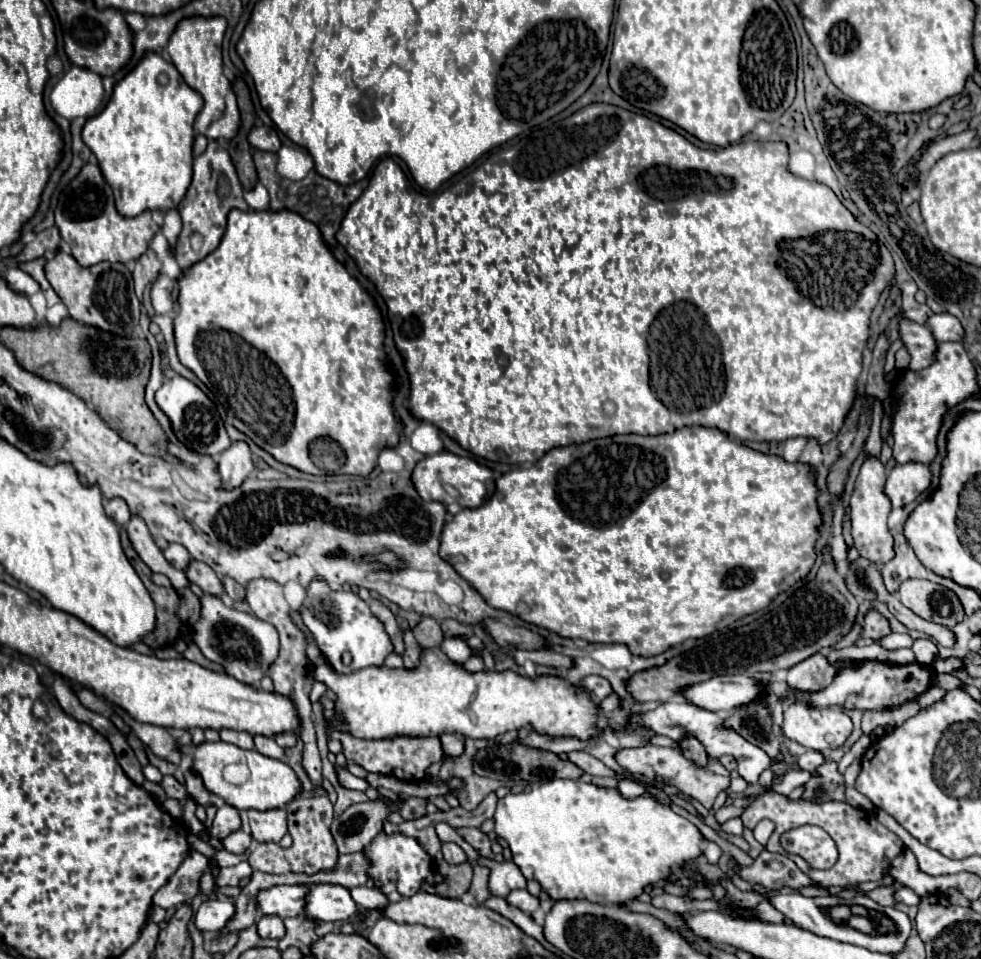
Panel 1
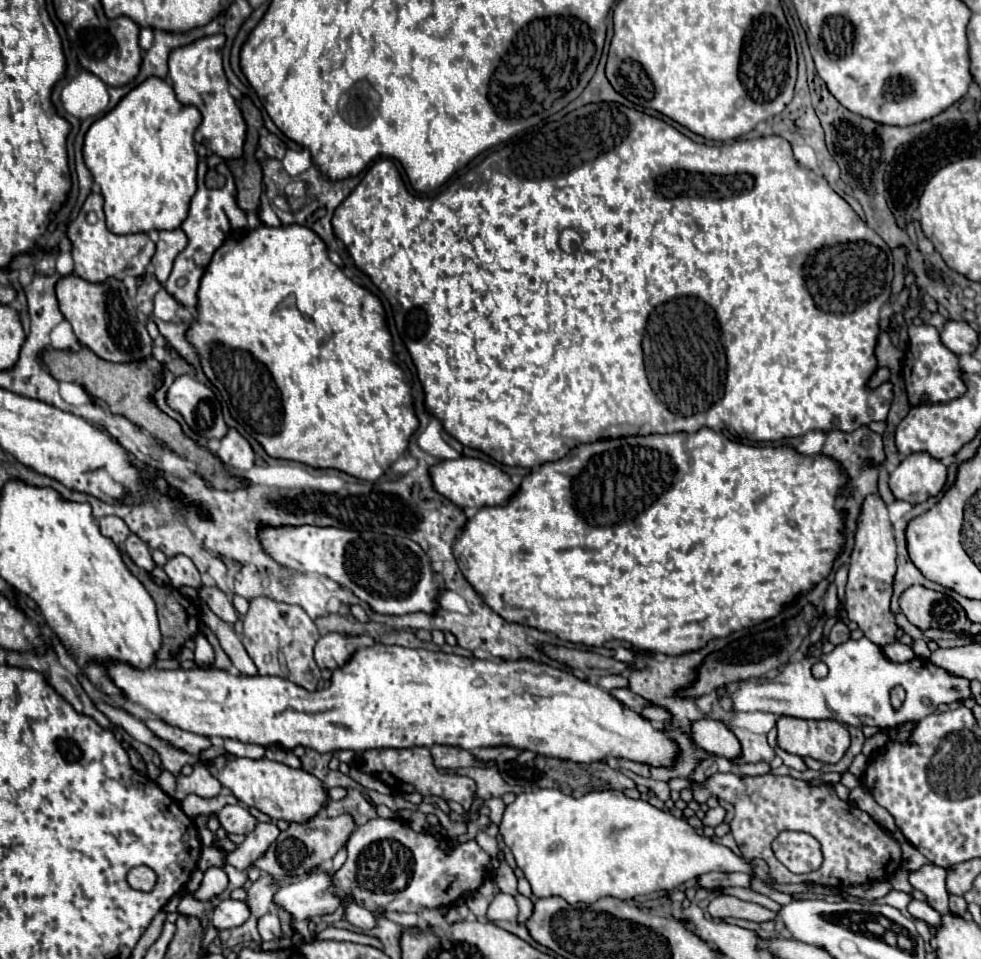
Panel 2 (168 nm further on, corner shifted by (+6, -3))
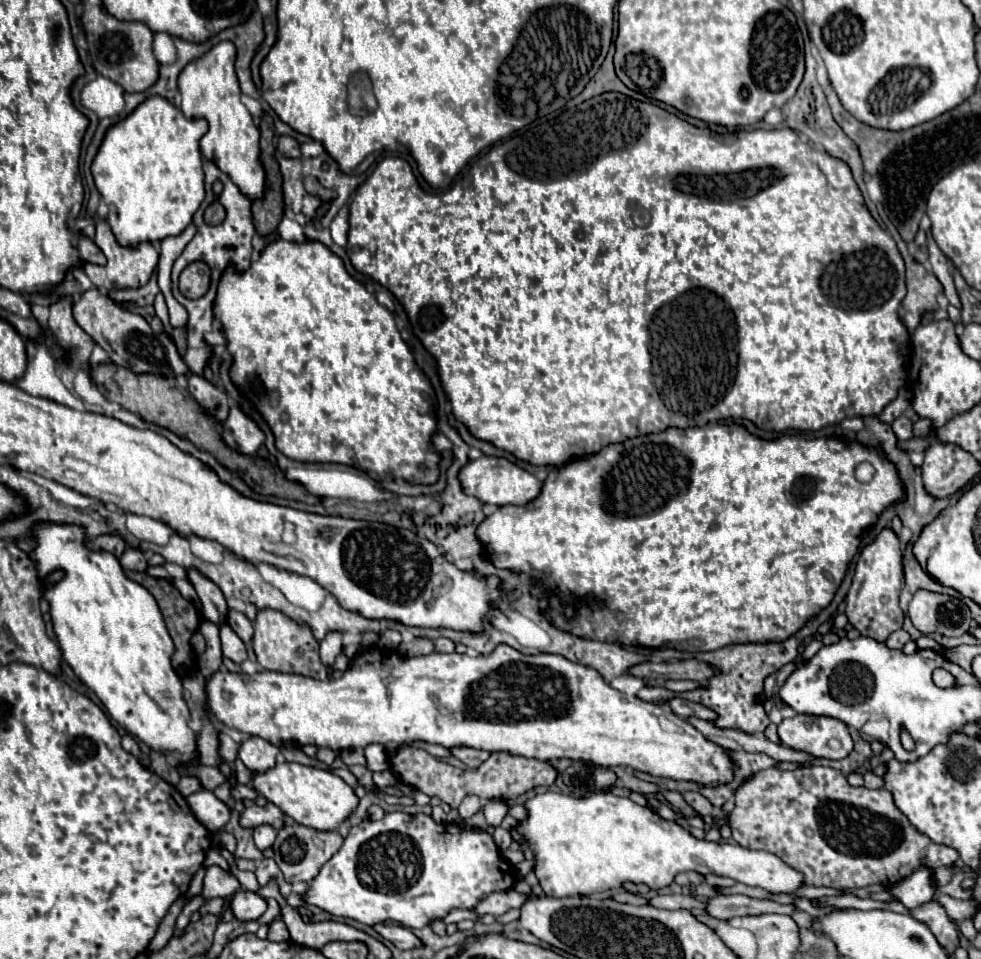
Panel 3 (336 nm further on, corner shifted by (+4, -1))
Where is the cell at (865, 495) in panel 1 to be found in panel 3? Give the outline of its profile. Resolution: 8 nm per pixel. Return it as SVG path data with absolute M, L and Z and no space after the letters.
M886 528L882 534L862 550L856 564L856 574L846 598L848 622L860 632L860 636L874 638L876 642L886 642L886 638L902 628L904 612L900 608L900 588L902 588L902 550L896 534Z

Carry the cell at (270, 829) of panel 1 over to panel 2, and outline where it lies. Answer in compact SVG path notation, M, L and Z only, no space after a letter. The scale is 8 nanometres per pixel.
M260 822L250 834L246 834L246 840L234 850L232 854L226 854L228 864L236 868L248 868L254 860L258 860L260 854L268 850L268 846L278 838L280 830L274 822Z

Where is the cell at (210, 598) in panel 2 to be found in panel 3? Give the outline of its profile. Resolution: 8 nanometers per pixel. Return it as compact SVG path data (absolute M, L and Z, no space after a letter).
M230 610L228 612L228 626L242 638L242 642L250 642L252 640L252 632L254 632L254 628L252 628L252 622L244 616L244 614L240 614L240 612L236 612L236 610Z

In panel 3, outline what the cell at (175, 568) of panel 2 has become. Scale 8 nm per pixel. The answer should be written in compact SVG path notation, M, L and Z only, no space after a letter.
M188 570L188 578L192 582L192 586L196 588L198 596L200 596L200 602L202 602L202 614L206 620L214 622L216 626L222 626L226 624L226 614L228 614L228 604L226 604L226 598L224 594L220 592L220 588L204 578L198 570Z

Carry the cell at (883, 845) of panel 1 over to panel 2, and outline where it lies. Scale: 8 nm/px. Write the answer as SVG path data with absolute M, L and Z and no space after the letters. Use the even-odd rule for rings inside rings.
M712 774L704 782L694 782L692 778L672 778L668 780L670 790L692 790L694 800L698 804L708 802L710 796L724 798L726 802L734 804L736 816L730 822L730 830L734 834L736 844L740 846L740 852L746 860L762 858L766 860L770 874L780 884L790 882L810 882L830 888L850 888L856 884L866 884L874 880L886 880L890 878L898 866L900 866L900 844L886 834L878 826L878 822L862 812L860 808L852 808L848 802L842 802L834 788L824 784L818 788L808 786L802 780L794 780L790 776L736 776L736 774ZM784 830L796 830L796 832L808 832L820 840L824 850L824 864L820 870L810 874L792 874L782 862L776 860L772 854L772 840L784 832Z

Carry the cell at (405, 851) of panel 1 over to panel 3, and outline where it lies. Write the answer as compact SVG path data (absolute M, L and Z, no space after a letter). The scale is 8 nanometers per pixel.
M388 812L382 820L364 820L350 830L342 848L322 866L320 874L310 882L306 902L334 914L358 920L362 924L402 924L406 928L424 928L432 920L442 920L452 908L472 910L492 892L506 892L516 884L516 868L502 858L500 848L492 836L484 830L472 830L458 824L438 824L428 814Z

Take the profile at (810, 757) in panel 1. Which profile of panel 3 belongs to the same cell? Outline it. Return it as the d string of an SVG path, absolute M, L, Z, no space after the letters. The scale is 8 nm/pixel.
M918 868L910 878L902 880L900 884L892 886L892 894L906 906L916 908L928 902L934 896L936 884L932 880L932 872L928 868Z

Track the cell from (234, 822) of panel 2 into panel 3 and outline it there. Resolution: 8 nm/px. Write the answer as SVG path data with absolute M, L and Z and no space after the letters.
M266 802L262 806L254 804L254 806L250 806L242 812L240 824L246 826L246 828L256 828L260 824L270 824L276 830L280 830L286 824L286 814L278 806L274 806L272 802Z

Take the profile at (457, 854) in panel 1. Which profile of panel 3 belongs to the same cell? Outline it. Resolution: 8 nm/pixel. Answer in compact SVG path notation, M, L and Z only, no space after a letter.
M486 800L484 802L484 818L490 826L500 826L504 816L508 814L508 804L502 800Z

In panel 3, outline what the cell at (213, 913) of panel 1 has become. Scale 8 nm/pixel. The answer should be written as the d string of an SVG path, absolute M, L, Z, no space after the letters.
M240 890L232 896L230 906L234 910L234 916L238 920L258 920L264 912L266 912L266 900L258 894L258 892L248 892L248 890Z

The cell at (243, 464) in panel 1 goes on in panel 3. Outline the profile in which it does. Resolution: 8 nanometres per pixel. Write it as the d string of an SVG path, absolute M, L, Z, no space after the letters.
M238 406L230 410L228 420L222 424L222 436L230 448L242 454L256 454L264 442L264 432Z

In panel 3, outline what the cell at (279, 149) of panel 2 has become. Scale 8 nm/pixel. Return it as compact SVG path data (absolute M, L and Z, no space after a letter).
M282 136L282 138L278 140L278 150L280 150L286 158L298 158L298 156L300 156L300 144L298 144L294 138L290 138L290 136Z

